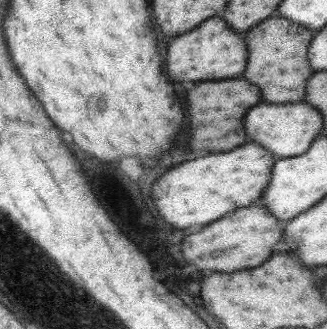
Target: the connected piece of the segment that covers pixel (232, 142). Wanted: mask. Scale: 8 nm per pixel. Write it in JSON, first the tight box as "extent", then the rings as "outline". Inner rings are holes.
{"extent":[188,80,262,152],"outline":[[[220,80],[202,82],[188,92],[188,116],[190,116],[190,150],[210,148],[212,152],[228,152],[249,140],[244,128],[246,112],[260,102],[262,94],[248,80]]]}

